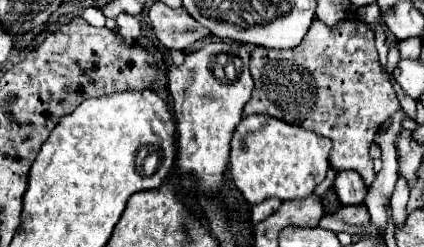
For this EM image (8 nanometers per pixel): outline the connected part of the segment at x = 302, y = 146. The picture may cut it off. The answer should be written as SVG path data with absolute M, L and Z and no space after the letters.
M266 114L244 116L232 136L230 178L246 202L260 204L266 198L302 200L326 178L332 142L300 126L286 124Z

